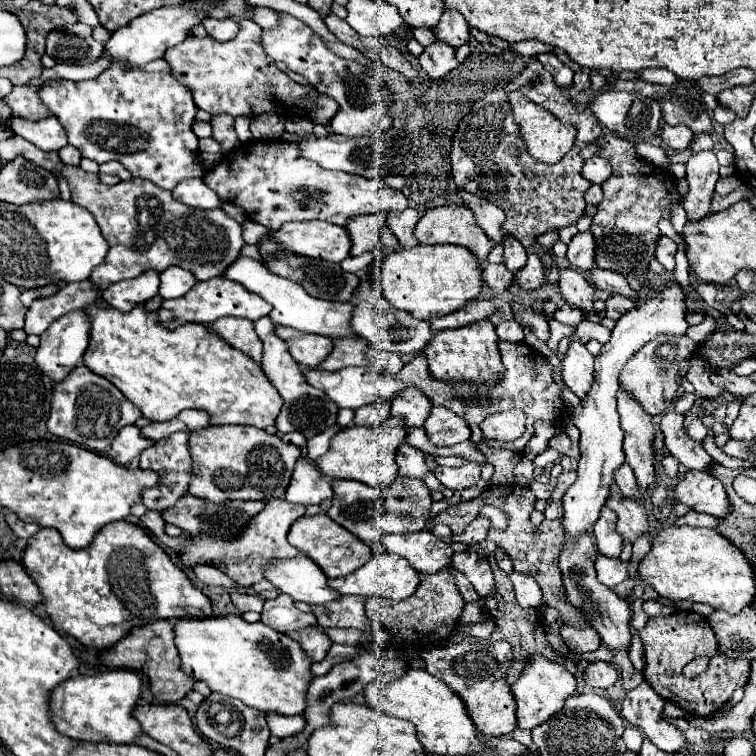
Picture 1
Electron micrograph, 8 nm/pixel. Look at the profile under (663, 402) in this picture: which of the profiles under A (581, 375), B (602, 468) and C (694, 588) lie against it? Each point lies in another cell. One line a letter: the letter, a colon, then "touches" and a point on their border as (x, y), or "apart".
A: apart
B: touches (641, 347)
C: apart

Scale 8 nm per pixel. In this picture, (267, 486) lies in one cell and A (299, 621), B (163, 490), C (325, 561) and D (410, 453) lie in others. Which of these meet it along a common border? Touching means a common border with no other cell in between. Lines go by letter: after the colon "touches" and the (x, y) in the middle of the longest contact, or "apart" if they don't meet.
A: apart
B: touches (191, 462)
C: apart
D: apart

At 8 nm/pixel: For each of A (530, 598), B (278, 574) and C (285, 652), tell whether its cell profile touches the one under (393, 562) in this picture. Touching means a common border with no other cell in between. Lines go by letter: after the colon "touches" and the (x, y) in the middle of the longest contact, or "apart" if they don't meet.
A: apart
B: touches (333, 589)
C: apart

